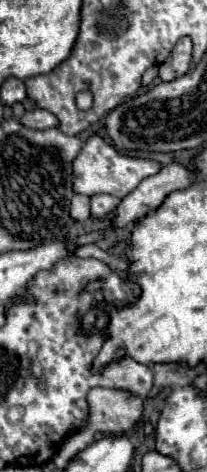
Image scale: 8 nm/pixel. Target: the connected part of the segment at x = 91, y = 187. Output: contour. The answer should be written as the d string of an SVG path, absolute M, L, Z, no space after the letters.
M92 135L90 139L86 139L80 155L74 161L74 189L76 193L82 195L116 195L116 197L126 197L128 193L132 193L142 179L156 175L162 169L162 163L154 161L154 159L140 159L140 157L128 157L118 153L112 145L108 145L102 137Z

